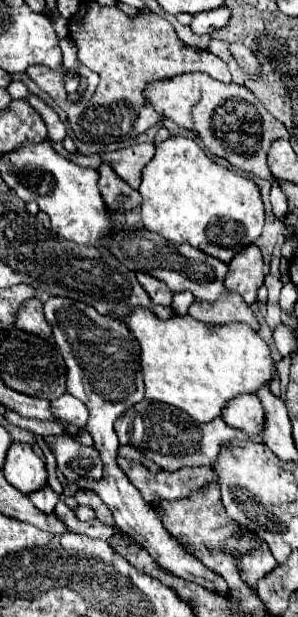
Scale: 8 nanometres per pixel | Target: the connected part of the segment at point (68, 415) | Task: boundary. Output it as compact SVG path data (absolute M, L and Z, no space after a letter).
M64 393L60 399L52 401L52 413L60 419L60 421L68 421L76 427L84 427L88 421L88 409L82 401L78 401L76 397L72 397L70 393Z

